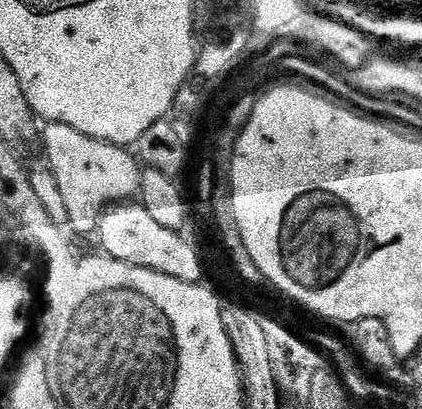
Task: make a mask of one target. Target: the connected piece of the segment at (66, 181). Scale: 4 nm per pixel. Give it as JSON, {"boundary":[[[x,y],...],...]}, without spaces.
{"boundary":[[[46,123],[44,129],[46,129],[42,135],[42,147],[46,150],[44,160],[55,175],[56,184],[59,185],[61,196],[64,197],[68,225],[82,235],[93,236],[98,229],[98,216],[107,207],[133,200],[139,194],[142,181],[139,160],[125,147],[117,147],[114,143],[106,143],[102,139],[89,139],[84,133],[63,123]]]}

